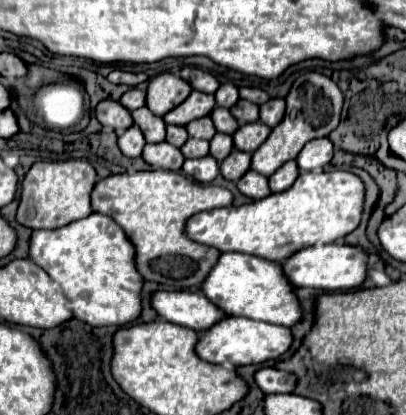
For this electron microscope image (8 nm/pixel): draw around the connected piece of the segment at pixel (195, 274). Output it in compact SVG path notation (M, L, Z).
M146 170L146 172L124 172L102 178L92 190L92 210L106 214L120 224L128 240L134 244L134 264L138 274L148 282L176 286L184 290L198 288L220 252L210 246L196 244L184 236L184 222L200 210L212 210L232 204L232 194L214 184L198 184L178 172L168 170Z

